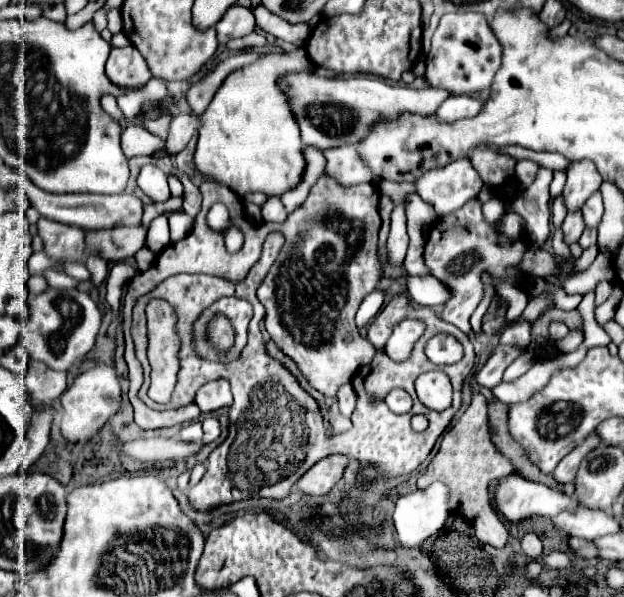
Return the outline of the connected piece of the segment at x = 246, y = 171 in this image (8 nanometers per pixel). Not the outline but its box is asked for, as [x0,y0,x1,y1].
[195,47,309,195]

